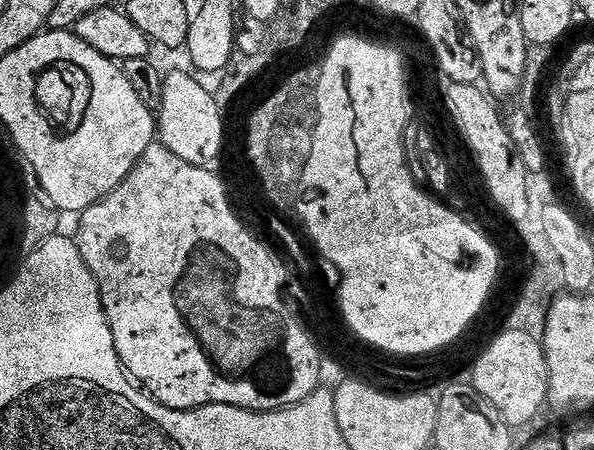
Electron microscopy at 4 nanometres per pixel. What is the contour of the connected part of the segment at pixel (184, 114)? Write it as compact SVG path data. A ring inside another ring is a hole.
M168 71L163 78L163 97L157 113L157 136L177 158L198 168L211 168L223 152L224 113L214 95L204 90L191 72Z

